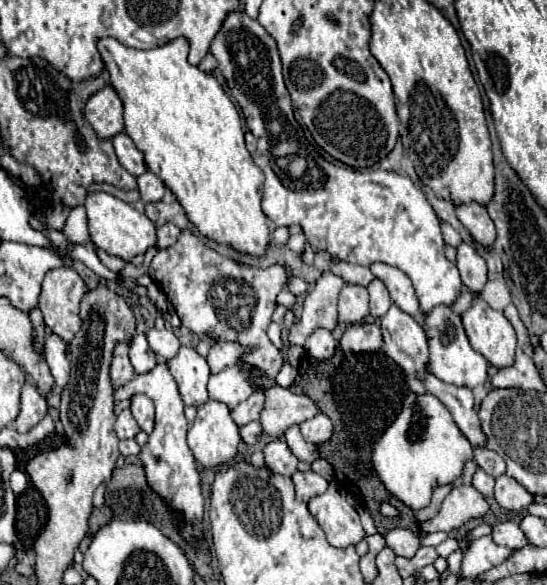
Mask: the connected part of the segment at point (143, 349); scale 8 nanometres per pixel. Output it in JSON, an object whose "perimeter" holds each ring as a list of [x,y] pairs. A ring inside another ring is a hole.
{"perimeter":[[[136,334],[132,338],[132,342],[130,342],[130,362],[136,370],[136,374],[146,374],[146,372],[150,372],[150,368],[154,368],[156,356],[150,350],[144,334]]]}

